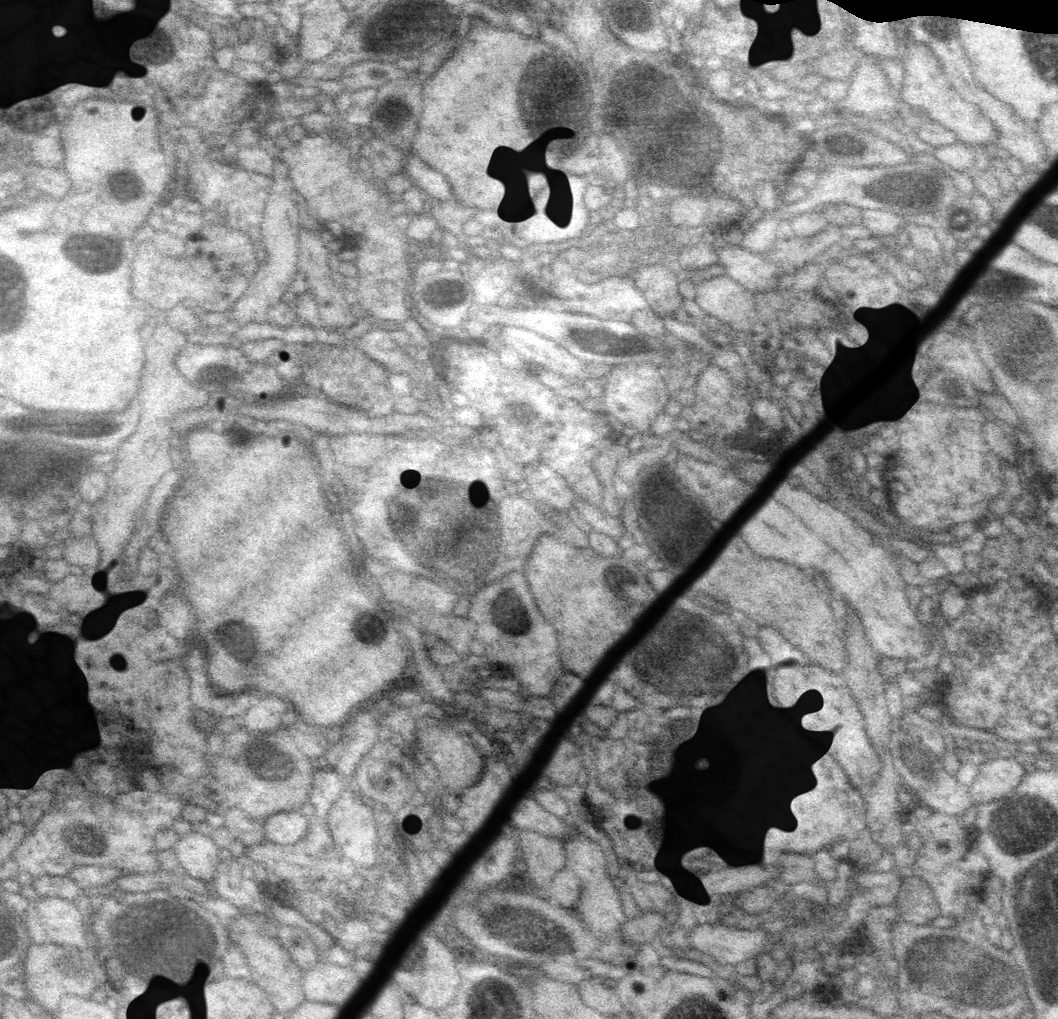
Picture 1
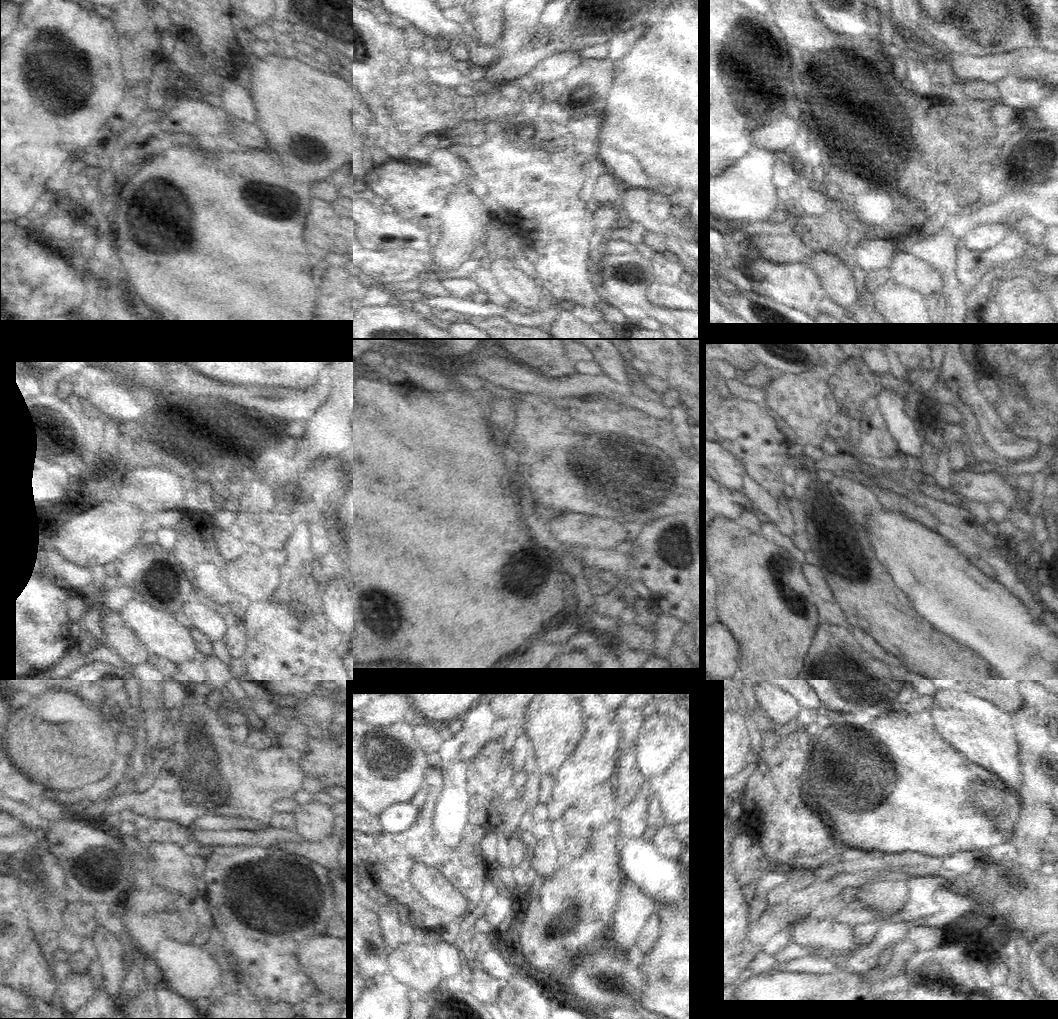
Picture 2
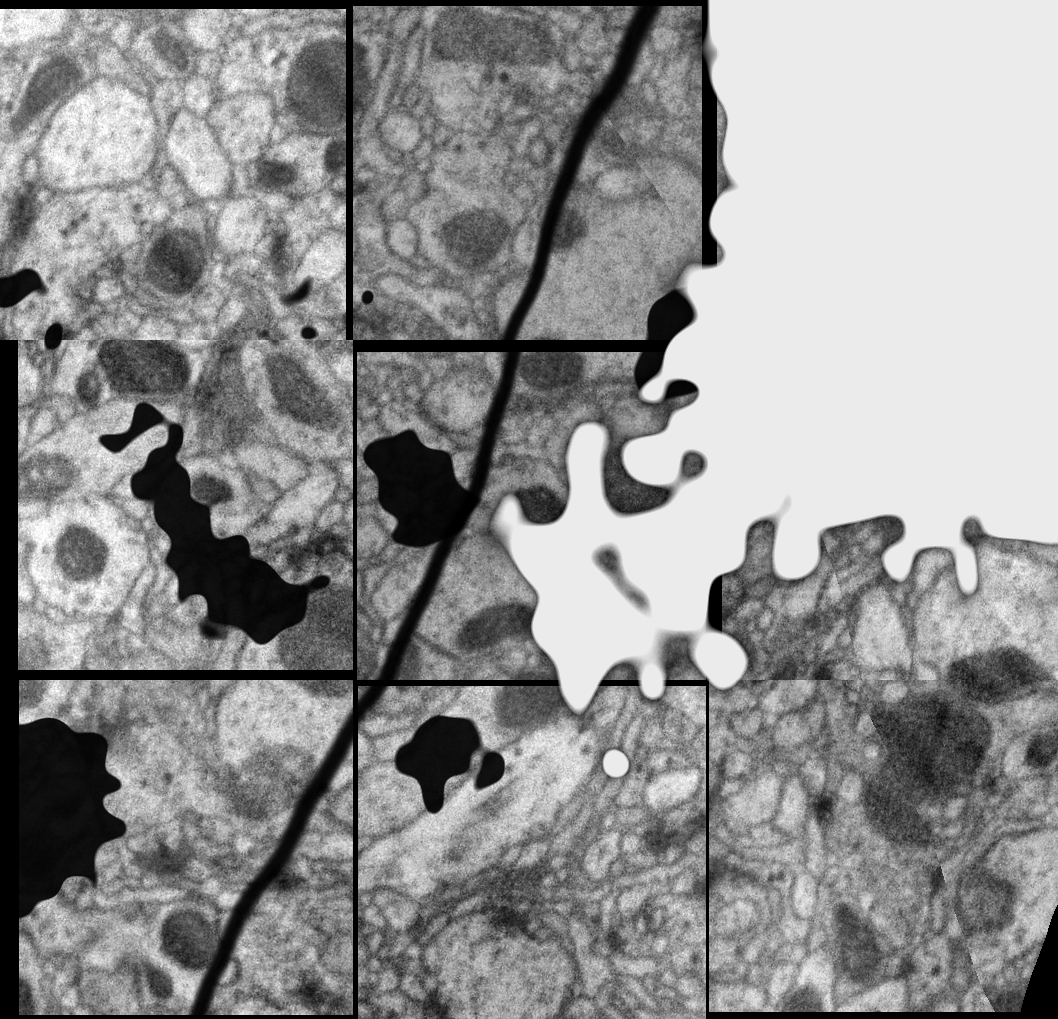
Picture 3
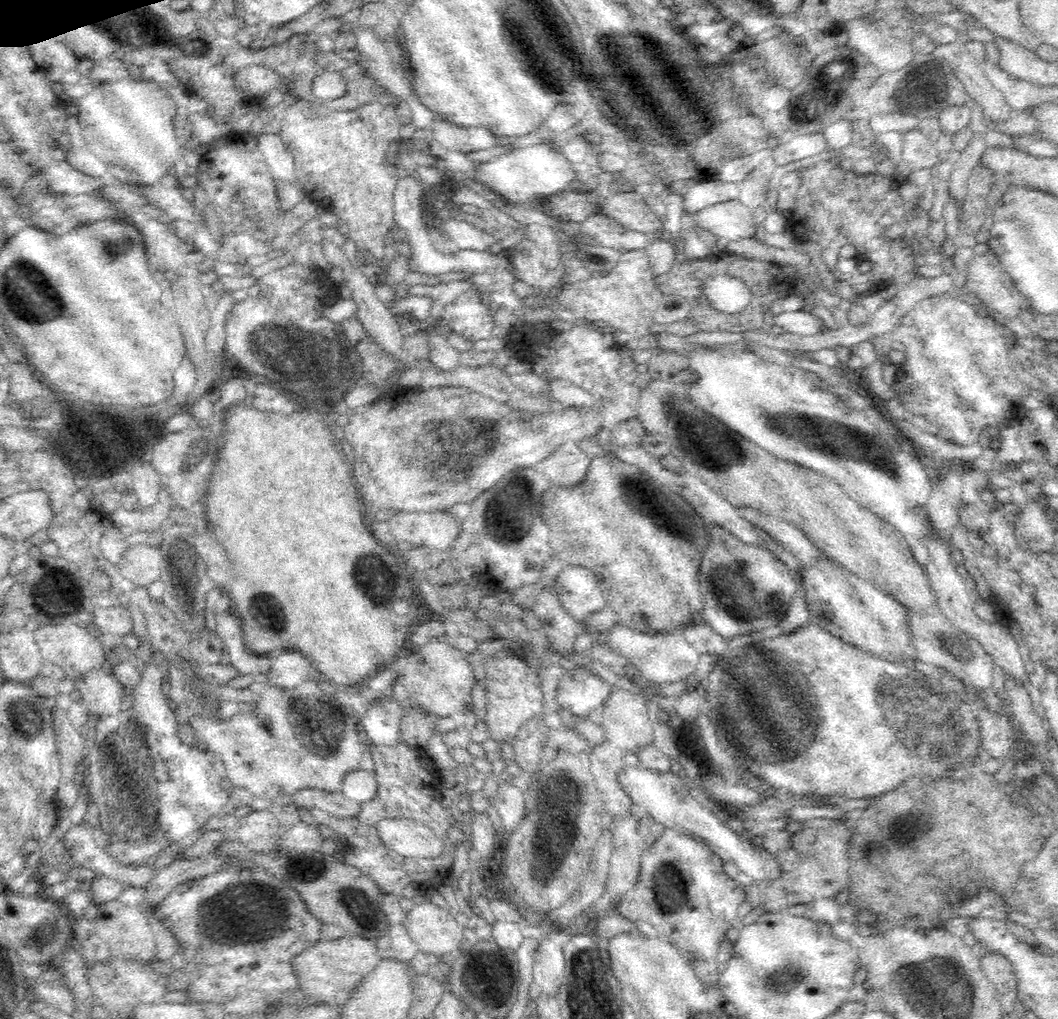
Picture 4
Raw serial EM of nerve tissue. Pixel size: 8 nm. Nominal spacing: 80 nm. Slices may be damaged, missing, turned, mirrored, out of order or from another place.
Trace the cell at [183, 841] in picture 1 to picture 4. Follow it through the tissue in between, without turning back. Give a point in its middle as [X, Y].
[260, 831]

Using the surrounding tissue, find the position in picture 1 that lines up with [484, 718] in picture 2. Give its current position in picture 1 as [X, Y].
[366, 733]

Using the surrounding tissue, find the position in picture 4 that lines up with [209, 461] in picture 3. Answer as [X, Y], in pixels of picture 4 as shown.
[646, 898]

